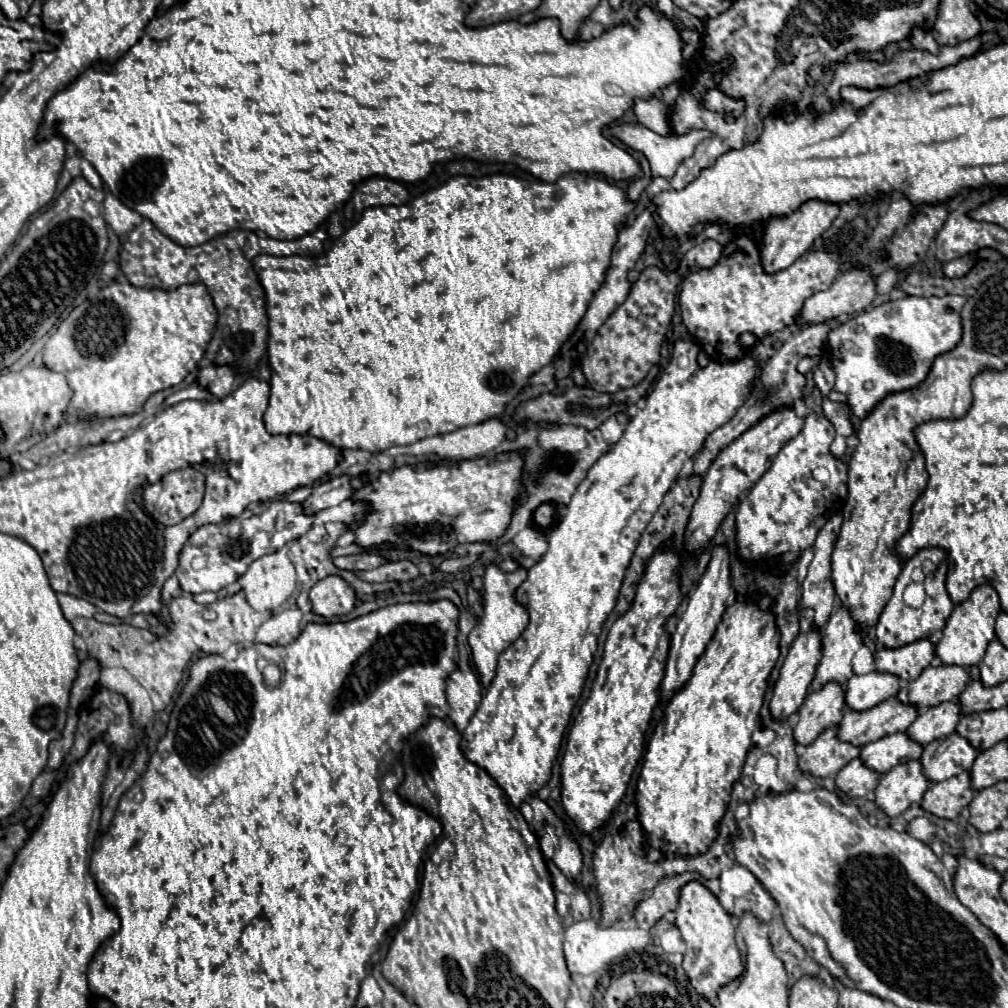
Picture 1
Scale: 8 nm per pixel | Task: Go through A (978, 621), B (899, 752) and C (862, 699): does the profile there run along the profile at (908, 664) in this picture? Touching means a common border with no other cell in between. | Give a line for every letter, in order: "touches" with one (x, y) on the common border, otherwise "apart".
A: touches (934, 648)
B: apart
C: touches (890, 673)

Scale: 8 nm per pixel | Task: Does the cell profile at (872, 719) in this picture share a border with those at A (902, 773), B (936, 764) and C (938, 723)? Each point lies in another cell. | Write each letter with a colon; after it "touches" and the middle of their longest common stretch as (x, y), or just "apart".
A: apart
B: apart
C: touches (914, 720)

